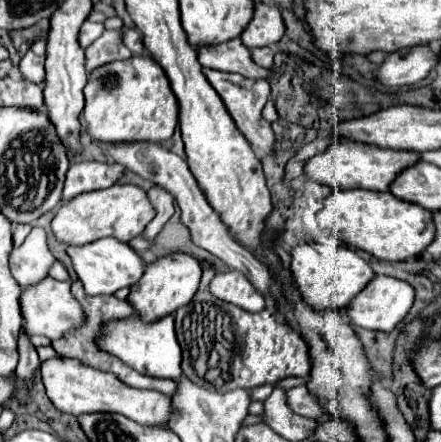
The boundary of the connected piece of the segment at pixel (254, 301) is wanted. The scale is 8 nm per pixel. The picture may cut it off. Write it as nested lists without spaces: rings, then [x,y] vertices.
[[[230,269],[216,273],[208,289],[214,297],[226,303],[234,303],[250,313],[262,311],[266,307],[264,295],[256,287],[252,287],[252,283],[246,279],[246,275],[242,275],[242,271]]]

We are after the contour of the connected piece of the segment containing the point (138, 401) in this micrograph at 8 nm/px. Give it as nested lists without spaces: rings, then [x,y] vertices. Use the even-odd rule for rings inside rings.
[[[48,359],[40,365],[42,383],[46,387],[46,395],[54,403],[58,411],[70,413],[70,415],[82,415],[82,413],[120,413],[124,417],[134,419],[142,425],[168,425],[170,419],[170,397],[160,395],[156,391],[140,391],[134,387],[126,387],[120,379],[116,379],[110,373],[86,367],[84,363],[78,363],[78,359]]]

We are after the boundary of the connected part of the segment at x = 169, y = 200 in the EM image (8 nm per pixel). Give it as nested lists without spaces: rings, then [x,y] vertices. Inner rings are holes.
[[[154,185],[154,187],[148,189],[148,199],[152,201],[152,205],[154,205],[154,209],[156,209],[156,217],[154,217],[154,221],[146,227],[144,237],[154,239],[154,237],[158,235],[158,231],[162,229],[162,225],[164,225],[164,223],[172,217],[172,213],[174,213],[174,197],[172,197],[166,189]]]

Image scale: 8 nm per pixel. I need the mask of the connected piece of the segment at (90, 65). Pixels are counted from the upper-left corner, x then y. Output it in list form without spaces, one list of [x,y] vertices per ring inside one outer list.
[[[120,29],[104,31],[104,35],[100,39],[96,39],[90,47],[86,47],[84,53],[86,53],[86,71],[88,73],[94,71],[96,67],[106,65],[106,63],[132,57],[132,51],[128,47],[124,47],[124,43],[122,43]]]

